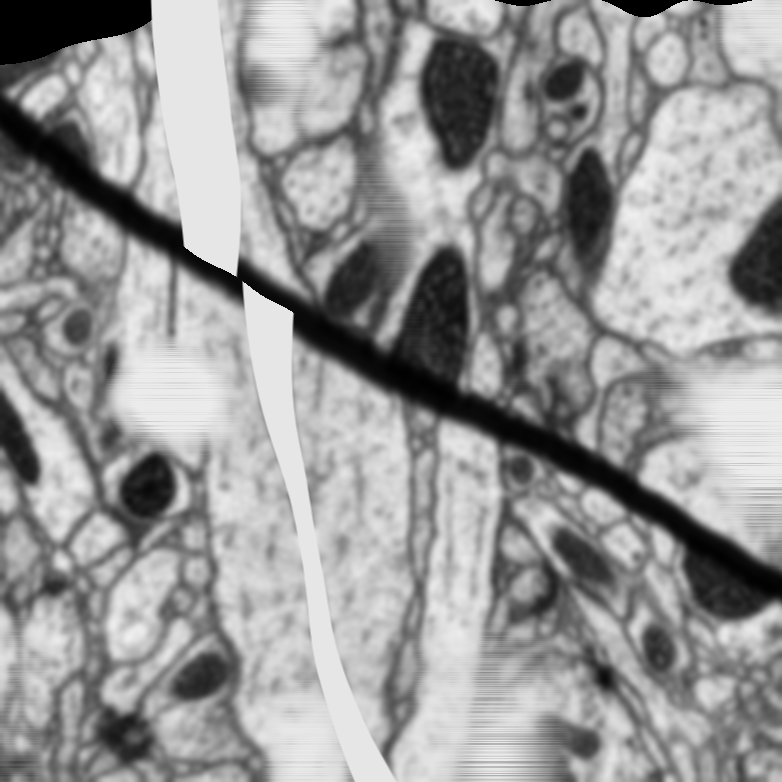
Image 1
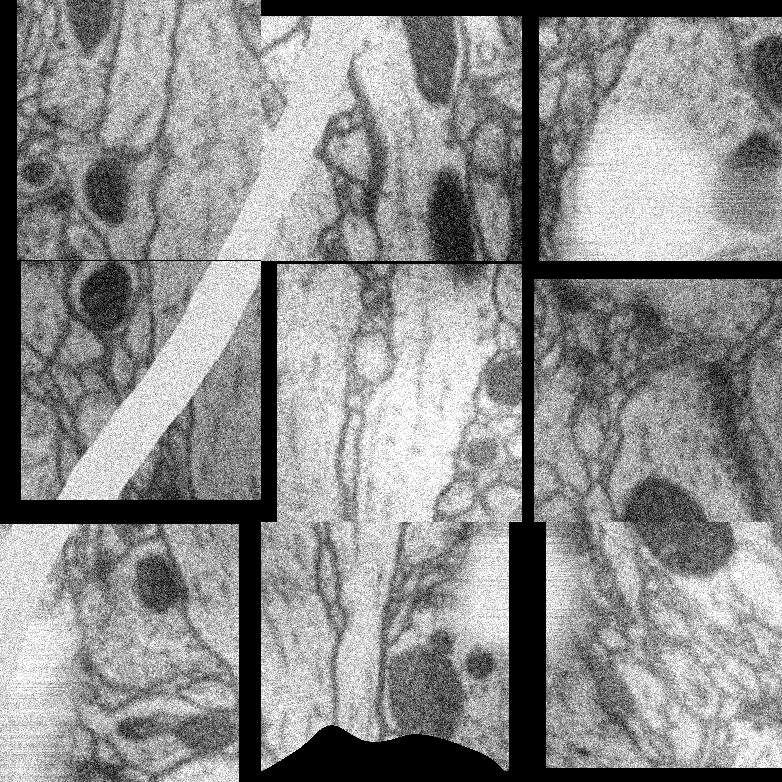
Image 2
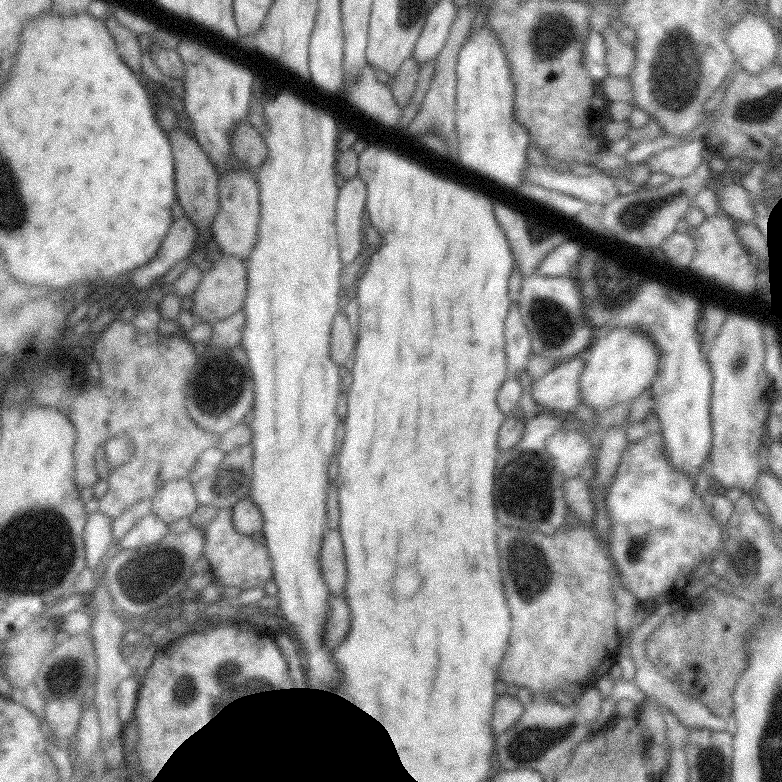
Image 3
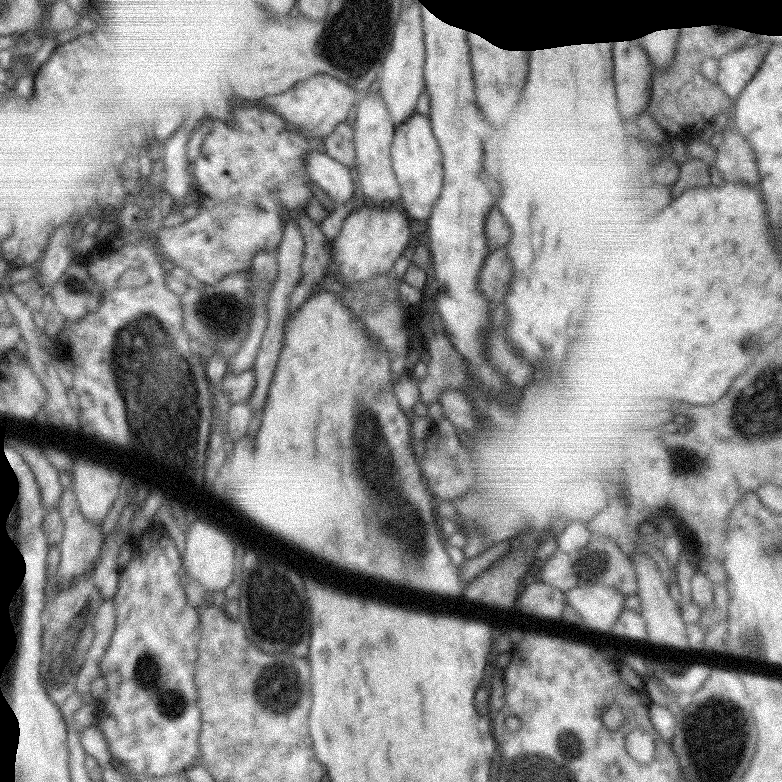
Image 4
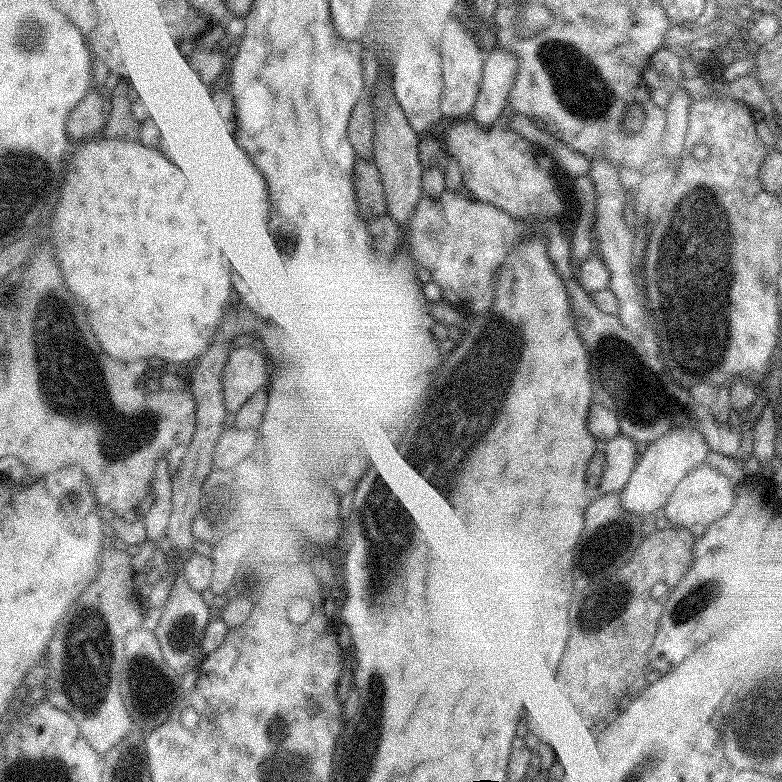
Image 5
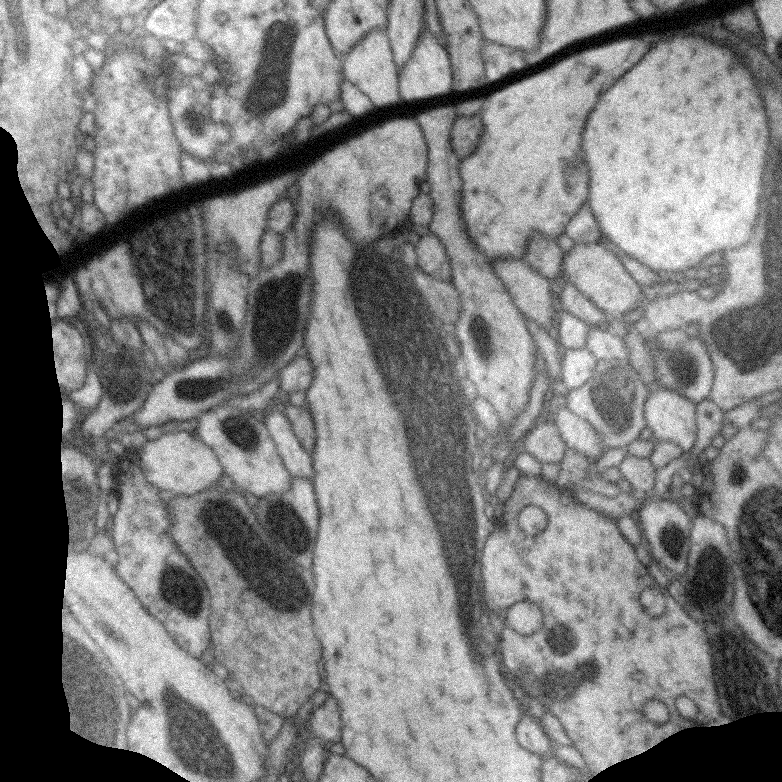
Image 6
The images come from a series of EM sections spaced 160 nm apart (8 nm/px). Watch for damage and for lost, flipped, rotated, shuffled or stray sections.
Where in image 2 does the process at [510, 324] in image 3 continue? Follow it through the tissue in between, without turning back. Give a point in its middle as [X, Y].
[137, 339]

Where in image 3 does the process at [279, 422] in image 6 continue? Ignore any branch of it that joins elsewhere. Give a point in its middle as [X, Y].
[556, 392]

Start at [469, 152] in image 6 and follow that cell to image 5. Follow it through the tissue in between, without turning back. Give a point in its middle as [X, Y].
[367, 185]

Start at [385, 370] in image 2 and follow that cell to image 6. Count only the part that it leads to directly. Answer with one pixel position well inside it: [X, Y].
[432, 257]

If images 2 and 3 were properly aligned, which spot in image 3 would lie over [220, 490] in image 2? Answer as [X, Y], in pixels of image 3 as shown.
[463, 478]

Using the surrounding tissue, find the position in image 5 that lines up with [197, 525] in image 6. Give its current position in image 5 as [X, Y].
[689, 555]

